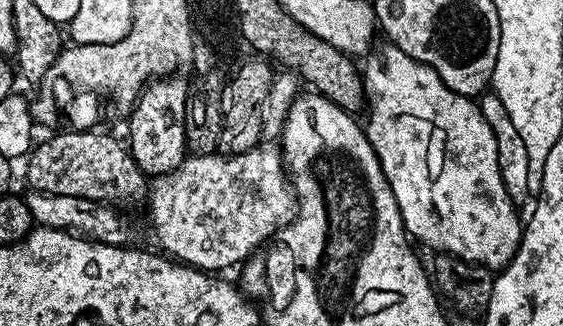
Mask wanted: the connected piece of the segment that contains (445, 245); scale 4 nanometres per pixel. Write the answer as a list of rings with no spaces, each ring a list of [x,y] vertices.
[[[386,45],[386,48],[382,51],[382,63],[378,59],[370,59],[367,58],[364,63],[364,99],[368,104],[368,111],[370,107],[370,120],[365,120],[364,130],[366,132],[366,136],[368,137],[368,141],[372,145],[372,149],[378,154],[378,159],[382,163],[382,168],[386,171],[386,180],[388,181],[388,185],[392,189],[392,193],[396,197],[396,205],[402,211],[402,223],[406,226],[406,234],[409,236],[411,240],[417,241],[419,239],[420,242],[423,243],[426,247],[431,247],[431,252],[434,253],[445,253],[448,255],[455,255],[456,257],[460,257],[464,261],[468,261],[469,263],[479,263],[481,267],[488,267],[491,271],[497,273],[502,270],[503,267],[507,267],[509,263],[512,261],[512,257],[518,251],[518,246],[520,245],[520,241],[522,240],[522,233],[524,230],[524,223],[518,220],[518,211],[514,208],[514,203],[510,200],[510,195],[512,195],[511,188],[506,187],[504,185],[504,181],[500,177],[500,165],[498,164],[498,158],[496,157],[496,137],[492,133],[492,129],[488,125],[488,121],[484,121],[484,117],[482,116],[482,108],[479,106],[477,102],[471,96],[461,95],[460,93],[456,93],[452,89],[448,89],[448,85],[444,85],[444,81],[440,78],[439,75],[432,68],[427,67],[424,63],[418,63],[412,57],[408,57],[408,53],[404,53],[399,49],[399,47],[393,45]]]

